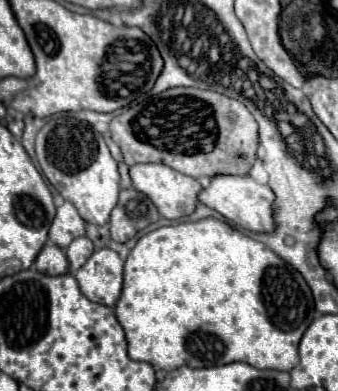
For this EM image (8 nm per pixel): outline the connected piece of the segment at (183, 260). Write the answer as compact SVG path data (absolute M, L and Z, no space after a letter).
M202 219L196 223L180 223L180 225L172 225L172 227L160 227L160 229L146 233L144 237L140 237L140 241L130 251L130 255L124 263L124 289L122 289L122 295L120 295L114 311L116 311L116 317L126 333L128 355L134 361L146 361L146 363L150 363L158 369L164 369L164 371L172 371L182 365L214 367L214 365L228 365L228 363L236 363L236 361L248 363L256 369L290 371L300 361L298 343L300 343L300 337L304 335L304 331L308 329L308 325L312 323L316 307L314 307L312 291L308 289L304 277L300 277L300 273L292 265L288 265L284 259L276 257L276 253L272 253L264 243L240 233L238 229L230 227L228 223L222 223L216 219Z

